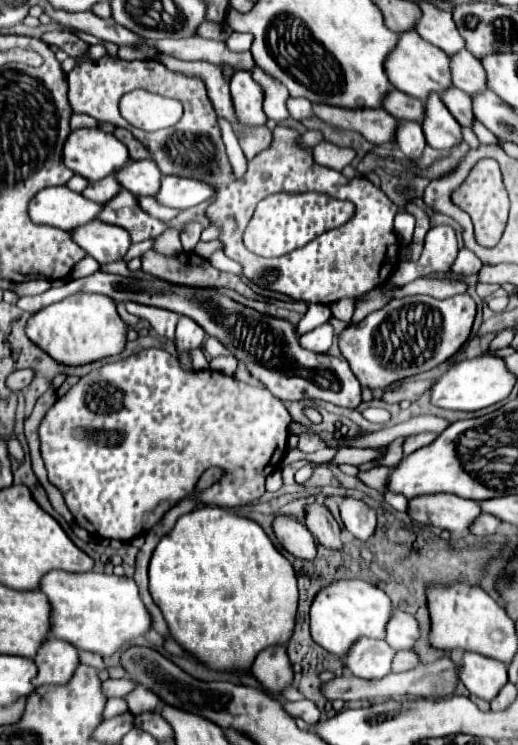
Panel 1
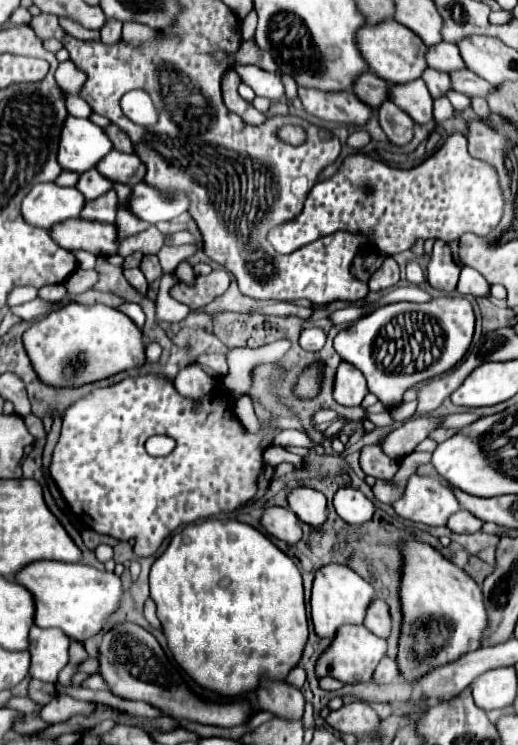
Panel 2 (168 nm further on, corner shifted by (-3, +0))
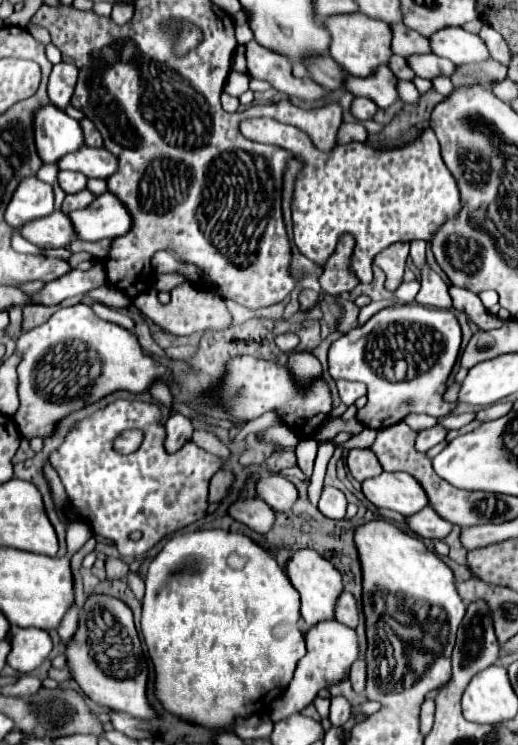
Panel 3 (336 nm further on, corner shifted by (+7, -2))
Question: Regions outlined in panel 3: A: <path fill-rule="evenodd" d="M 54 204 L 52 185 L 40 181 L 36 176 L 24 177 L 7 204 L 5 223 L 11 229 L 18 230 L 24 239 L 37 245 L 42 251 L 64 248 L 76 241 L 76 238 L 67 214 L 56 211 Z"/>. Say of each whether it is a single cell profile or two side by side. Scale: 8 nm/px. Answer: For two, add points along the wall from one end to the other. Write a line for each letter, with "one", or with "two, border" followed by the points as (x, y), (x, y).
A: two, border (56, 211), (29, 220), (17, 229)

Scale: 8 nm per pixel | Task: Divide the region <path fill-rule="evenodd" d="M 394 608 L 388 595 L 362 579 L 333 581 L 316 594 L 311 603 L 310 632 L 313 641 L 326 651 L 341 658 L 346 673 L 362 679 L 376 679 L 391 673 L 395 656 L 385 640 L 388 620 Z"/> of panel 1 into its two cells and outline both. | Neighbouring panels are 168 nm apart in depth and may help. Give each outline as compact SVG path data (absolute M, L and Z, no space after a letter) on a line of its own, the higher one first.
M350 578L333 581L316 594L311 603L310 632L313 641L338 658L347 656L356 640L373 638L385 640L388 620L394 608L388 595L362 579Z
M364 637L356 640L342 662L346 673L362 679L376 679L391 673L394 656L395 649L386 640Z

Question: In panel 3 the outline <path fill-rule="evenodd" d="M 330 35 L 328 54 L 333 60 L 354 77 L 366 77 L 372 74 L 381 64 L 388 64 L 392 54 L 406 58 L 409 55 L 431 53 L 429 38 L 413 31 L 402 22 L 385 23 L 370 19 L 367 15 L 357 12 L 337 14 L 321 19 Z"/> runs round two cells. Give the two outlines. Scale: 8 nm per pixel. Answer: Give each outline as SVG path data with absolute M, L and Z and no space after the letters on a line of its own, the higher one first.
M357 12L337 14L321 19L330 35L328 54L333 60L354 77L366 77L372 74L381 64L388 64L392 55L392 33L388 23L370 19L367 15Z
M402 22L388 24L392 33L392 54L406 58L409 55L431 53L429 38L413 31Z

